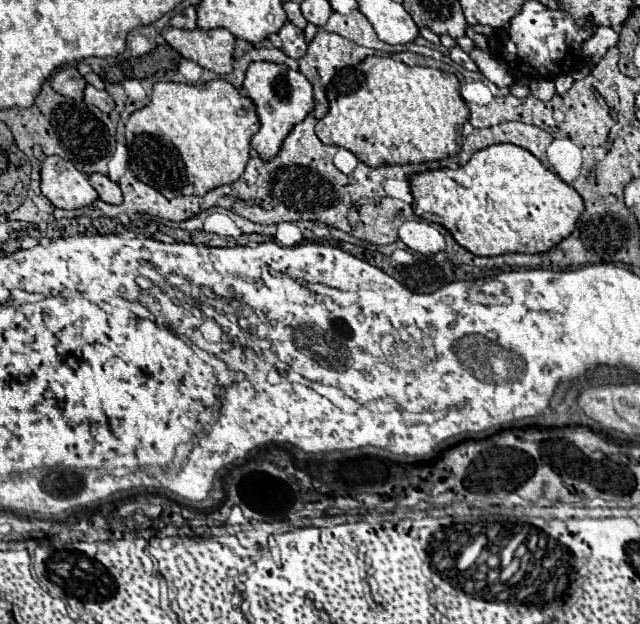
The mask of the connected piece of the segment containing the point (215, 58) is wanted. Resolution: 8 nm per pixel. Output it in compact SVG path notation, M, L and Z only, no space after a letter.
M166 28L164 40L180 52L184 58L194 60L206 70L212 70L216 74L228 74L232 72L232 54L234 54L234 36L224 30L178 30L178 28Z

